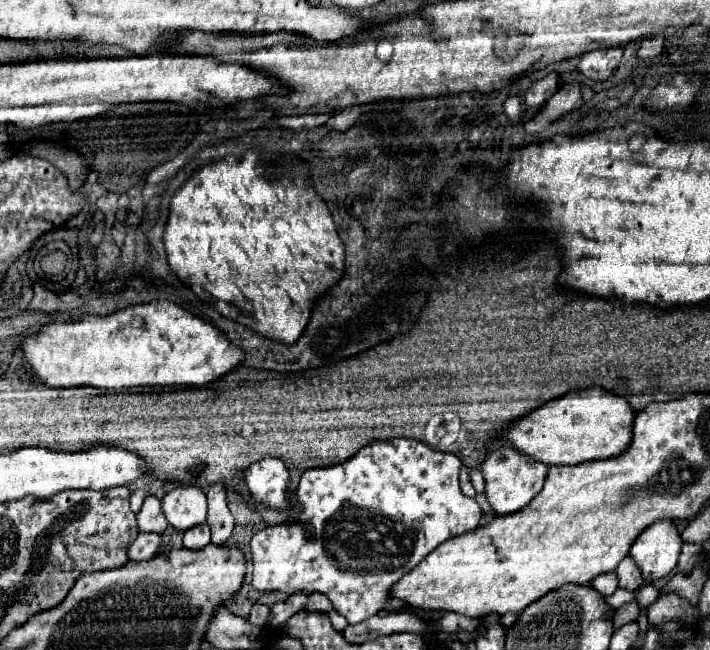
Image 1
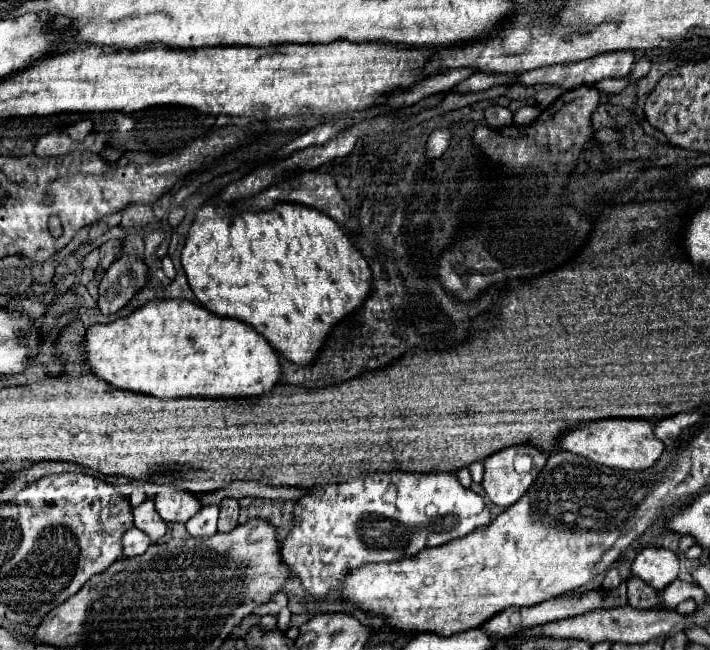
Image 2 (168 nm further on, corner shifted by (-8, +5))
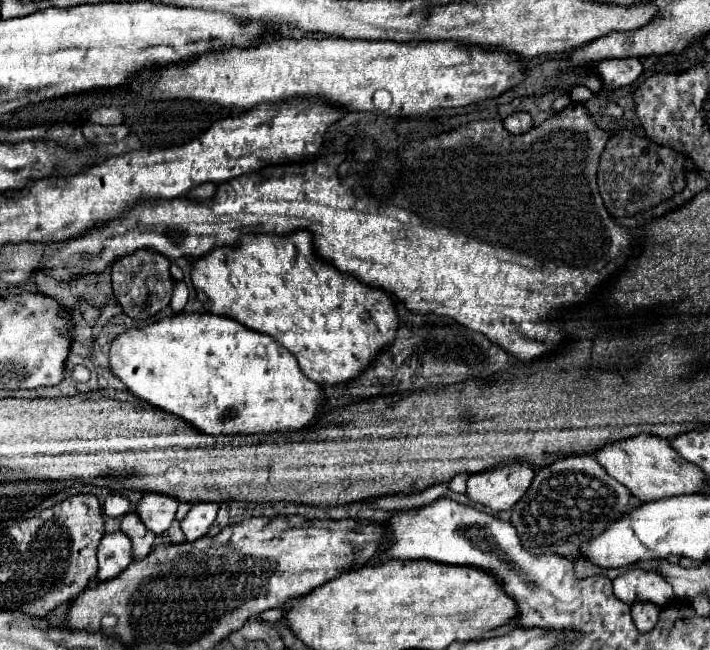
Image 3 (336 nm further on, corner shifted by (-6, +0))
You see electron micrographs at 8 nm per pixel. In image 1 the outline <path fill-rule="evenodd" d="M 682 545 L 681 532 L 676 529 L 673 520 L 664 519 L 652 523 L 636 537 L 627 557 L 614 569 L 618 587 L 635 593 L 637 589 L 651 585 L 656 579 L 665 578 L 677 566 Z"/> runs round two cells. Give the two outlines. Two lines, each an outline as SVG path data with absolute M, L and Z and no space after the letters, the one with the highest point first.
M664 519L652 523L636 537L627 557L634 560L648 586L673 571L682 545L681 532L676 529L673 520Z
M625 557L623 561L620 561L614 572L616 572L618 579L618 587L621 589L627 589L635 593L640 587L646 586L640 569L630 557Z

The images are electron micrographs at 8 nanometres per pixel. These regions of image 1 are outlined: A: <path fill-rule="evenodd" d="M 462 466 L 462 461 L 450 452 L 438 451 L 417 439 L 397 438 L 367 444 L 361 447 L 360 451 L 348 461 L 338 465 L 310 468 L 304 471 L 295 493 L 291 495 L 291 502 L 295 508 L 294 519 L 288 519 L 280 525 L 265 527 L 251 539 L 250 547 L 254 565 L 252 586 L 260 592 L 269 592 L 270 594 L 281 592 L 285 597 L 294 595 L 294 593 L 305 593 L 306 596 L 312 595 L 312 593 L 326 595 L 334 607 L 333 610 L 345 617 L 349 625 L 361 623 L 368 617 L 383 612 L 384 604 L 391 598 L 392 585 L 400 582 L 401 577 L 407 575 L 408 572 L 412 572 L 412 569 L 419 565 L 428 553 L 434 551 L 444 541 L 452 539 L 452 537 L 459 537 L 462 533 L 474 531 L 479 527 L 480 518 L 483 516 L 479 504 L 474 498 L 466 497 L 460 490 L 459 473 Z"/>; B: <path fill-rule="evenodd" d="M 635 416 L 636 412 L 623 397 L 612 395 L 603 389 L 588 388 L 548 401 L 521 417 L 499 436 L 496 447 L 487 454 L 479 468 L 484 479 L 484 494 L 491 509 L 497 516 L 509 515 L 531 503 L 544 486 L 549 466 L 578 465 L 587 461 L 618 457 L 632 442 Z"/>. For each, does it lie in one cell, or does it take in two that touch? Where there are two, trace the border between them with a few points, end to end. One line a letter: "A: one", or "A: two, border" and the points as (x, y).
A: one
B: two, border (496, 446), (503, 443), (511, 444), (525, 454), (549, 465)

